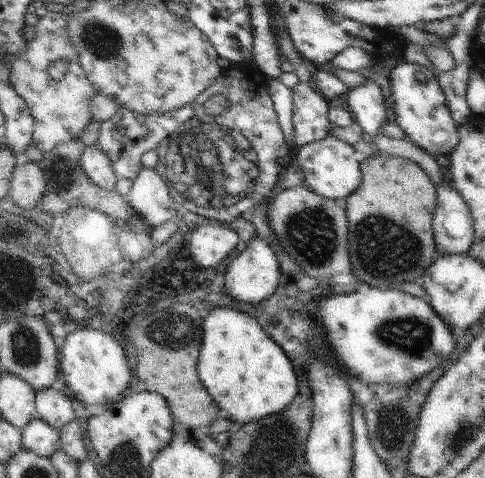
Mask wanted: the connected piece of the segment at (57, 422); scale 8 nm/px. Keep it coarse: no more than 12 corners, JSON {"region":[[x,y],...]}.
{"region":[[52,387],[36,393],[37,417],[58,431],[76,418]]}

